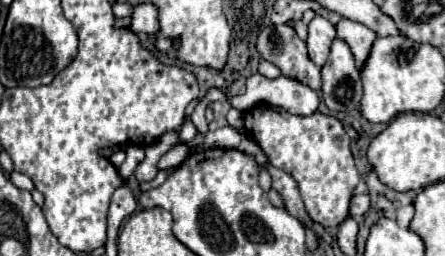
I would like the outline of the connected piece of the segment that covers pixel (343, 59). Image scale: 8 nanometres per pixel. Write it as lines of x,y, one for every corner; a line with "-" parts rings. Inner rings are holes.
335,38
331,44
331,56
321,68
323,76
323,100
329,110
349,112
359,108
361,102
361,76
355,66
355,58
345,40

